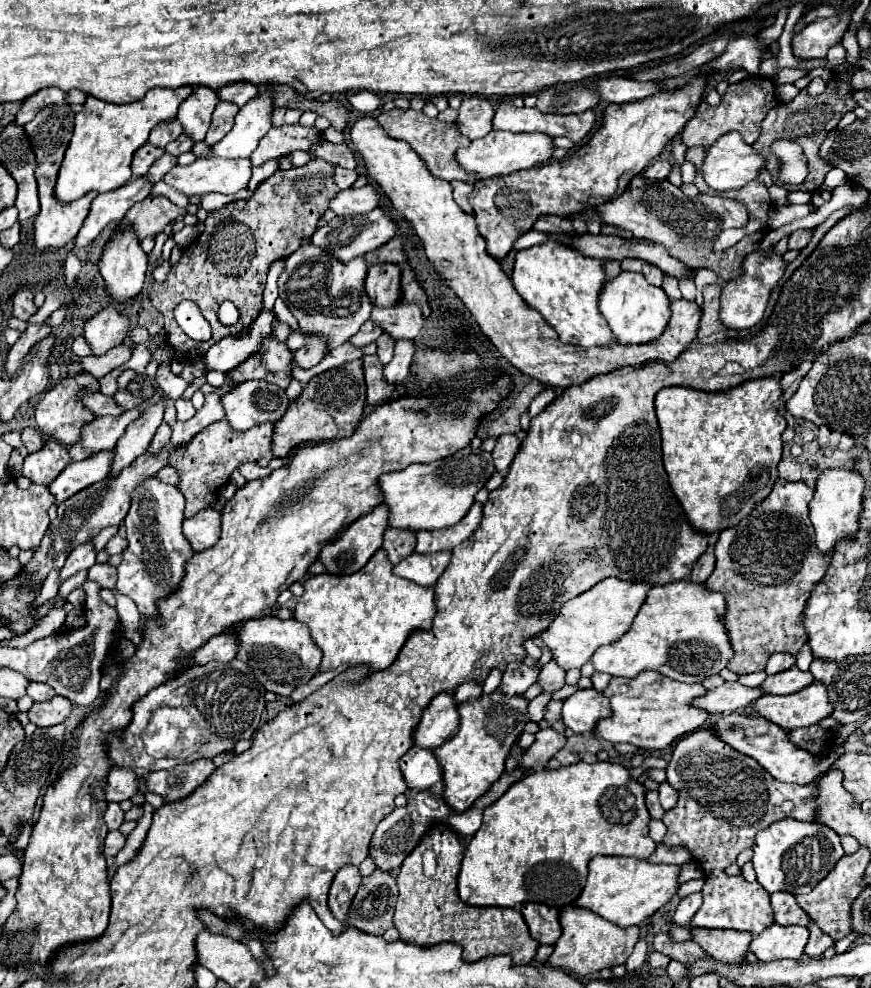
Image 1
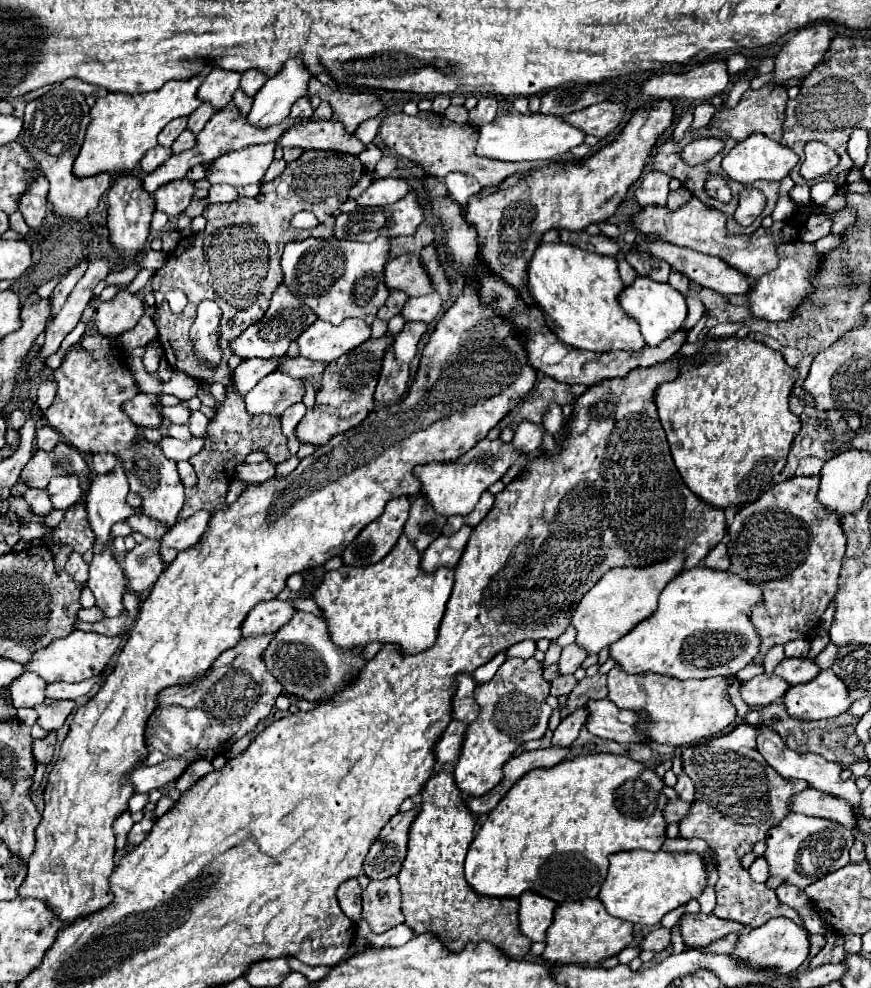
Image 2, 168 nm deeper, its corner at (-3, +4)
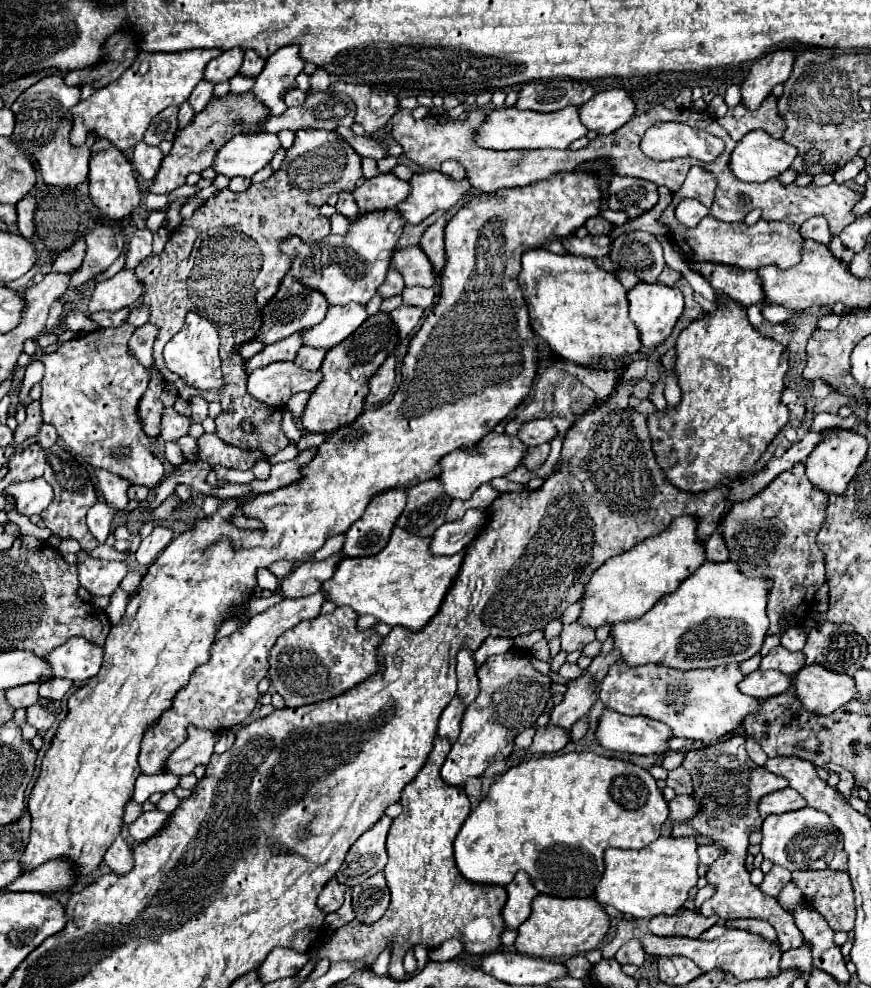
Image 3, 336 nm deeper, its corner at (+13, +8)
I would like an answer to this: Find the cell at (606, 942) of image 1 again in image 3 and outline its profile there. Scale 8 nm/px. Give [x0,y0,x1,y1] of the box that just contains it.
[514,894,610,958]

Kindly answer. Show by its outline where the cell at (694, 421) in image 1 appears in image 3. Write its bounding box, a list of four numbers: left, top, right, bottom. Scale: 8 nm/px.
[648,296,788,492]

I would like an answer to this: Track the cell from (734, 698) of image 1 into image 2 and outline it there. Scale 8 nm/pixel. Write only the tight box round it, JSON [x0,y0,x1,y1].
[740,674,788,708]

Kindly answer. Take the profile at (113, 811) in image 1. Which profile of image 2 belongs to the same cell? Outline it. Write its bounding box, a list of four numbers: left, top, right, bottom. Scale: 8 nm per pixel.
[112,812,132,848]

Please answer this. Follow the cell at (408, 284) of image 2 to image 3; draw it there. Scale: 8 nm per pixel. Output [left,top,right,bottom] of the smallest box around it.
[392,246,436,288]

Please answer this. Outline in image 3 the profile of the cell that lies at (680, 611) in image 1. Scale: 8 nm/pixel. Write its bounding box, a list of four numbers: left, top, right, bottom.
[612,562,770,670]

